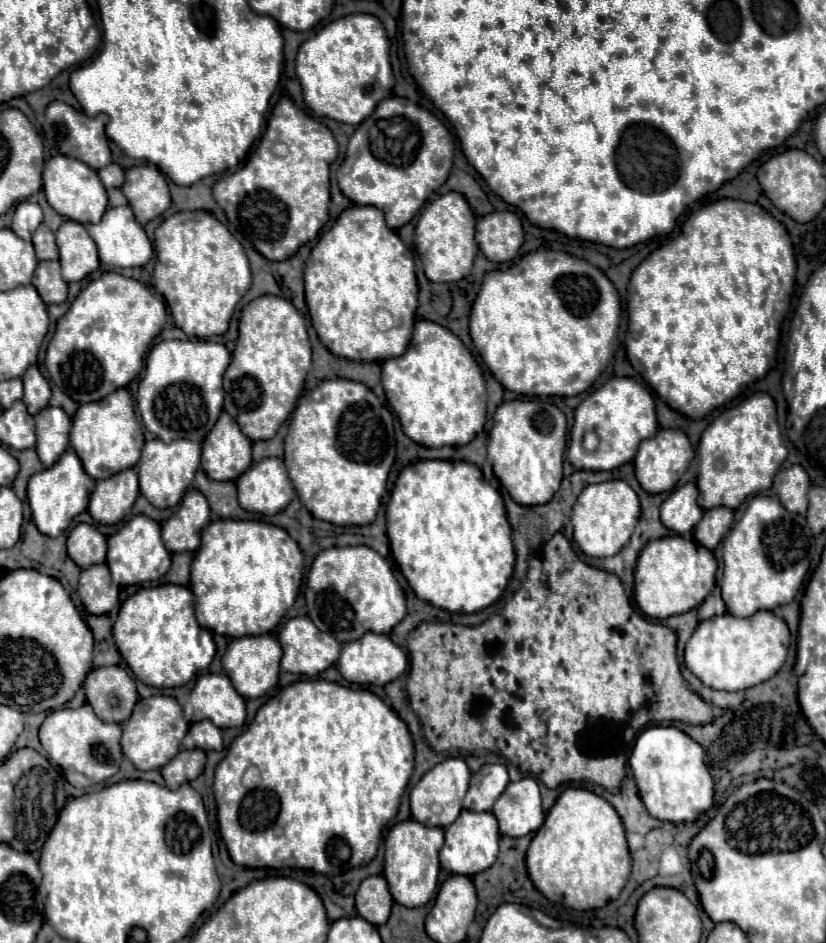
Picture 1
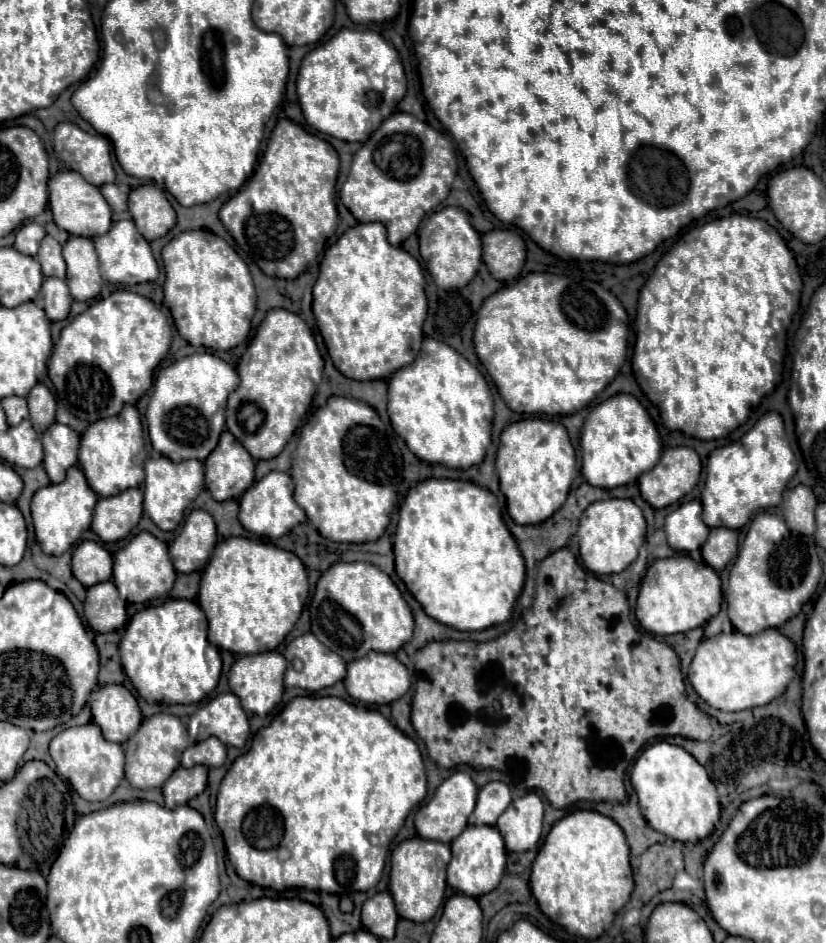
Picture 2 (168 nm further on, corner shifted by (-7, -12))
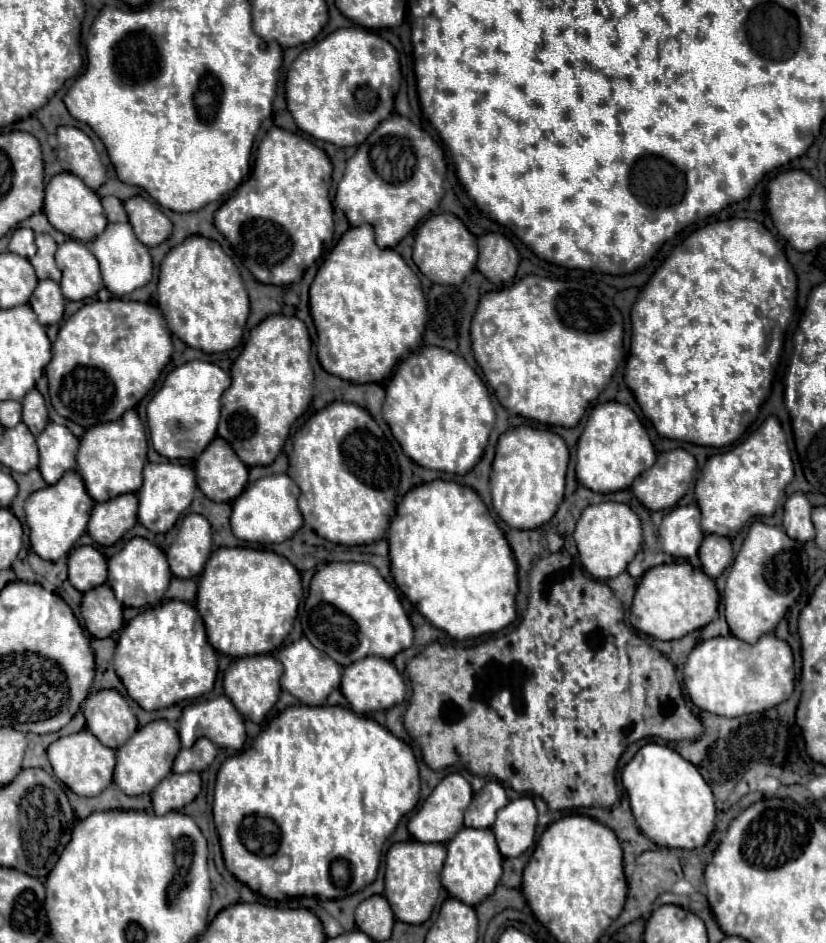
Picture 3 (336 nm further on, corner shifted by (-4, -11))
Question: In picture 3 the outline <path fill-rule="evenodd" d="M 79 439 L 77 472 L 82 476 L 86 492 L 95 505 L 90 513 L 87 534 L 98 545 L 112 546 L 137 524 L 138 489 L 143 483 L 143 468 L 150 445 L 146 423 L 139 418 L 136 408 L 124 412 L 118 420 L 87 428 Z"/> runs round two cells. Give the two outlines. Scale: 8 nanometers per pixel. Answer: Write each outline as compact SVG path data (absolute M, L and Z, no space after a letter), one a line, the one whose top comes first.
M136 408L124 412L118 420L87 428L79 439L77 452L77 472L82 476L86 492L95 503L101 503L121 496L123 493L137 493L143 483L143 468L147 464L146 453L150 445L146 423L139 418Z
M123 493L112 500L95 503L87 534L104 548L112 546L137 524L138 509L137 493Z

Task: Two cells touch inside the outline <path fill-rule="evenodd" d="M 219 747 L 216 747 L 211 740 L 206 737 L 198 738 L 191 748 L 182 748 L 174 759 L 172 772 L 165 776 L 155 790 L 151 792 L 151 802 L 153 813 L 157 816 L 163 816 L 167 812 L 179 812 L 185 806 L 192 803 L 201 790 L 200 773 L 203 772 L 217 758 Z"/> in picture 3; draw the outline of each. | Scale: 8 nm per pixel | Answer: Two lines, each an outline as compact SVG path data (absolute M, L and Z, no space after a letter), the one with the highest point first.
M206 737L198 738L191 748L182 748L174 759L172 772L203 772L217 758L219 747Z
M194 771L184 774L171 772L165 776L151 792L153 813L163 816L167 812L179 812L192 803L200 794L200 777L200 773Z

